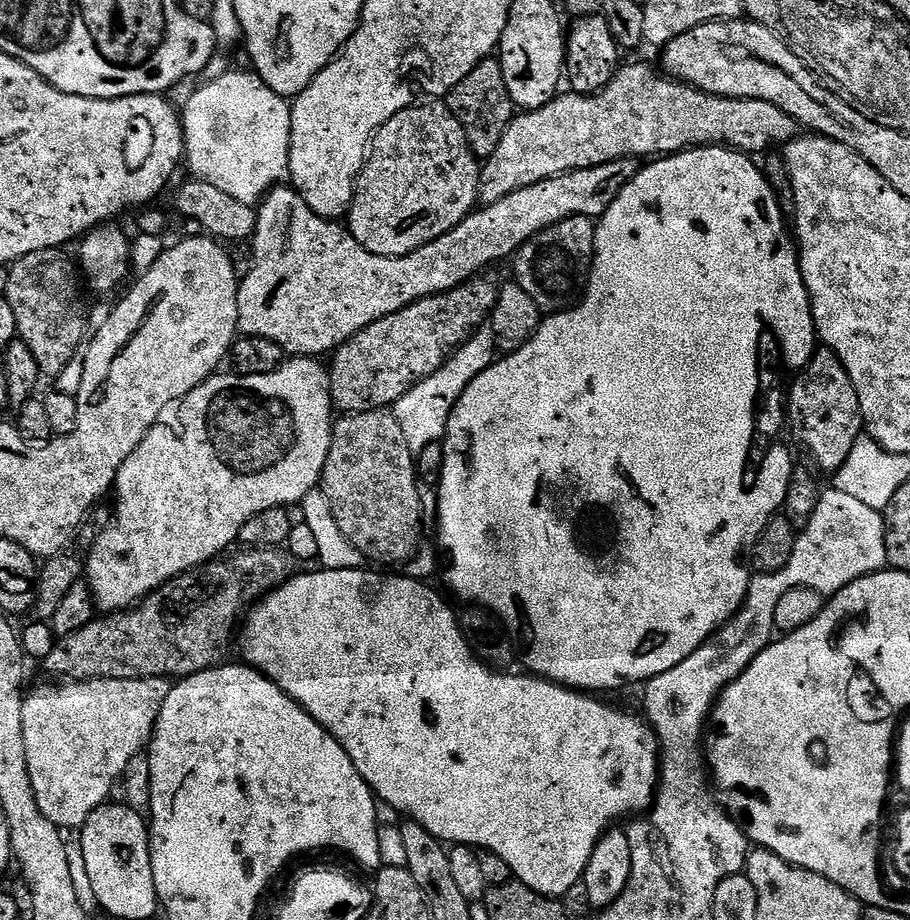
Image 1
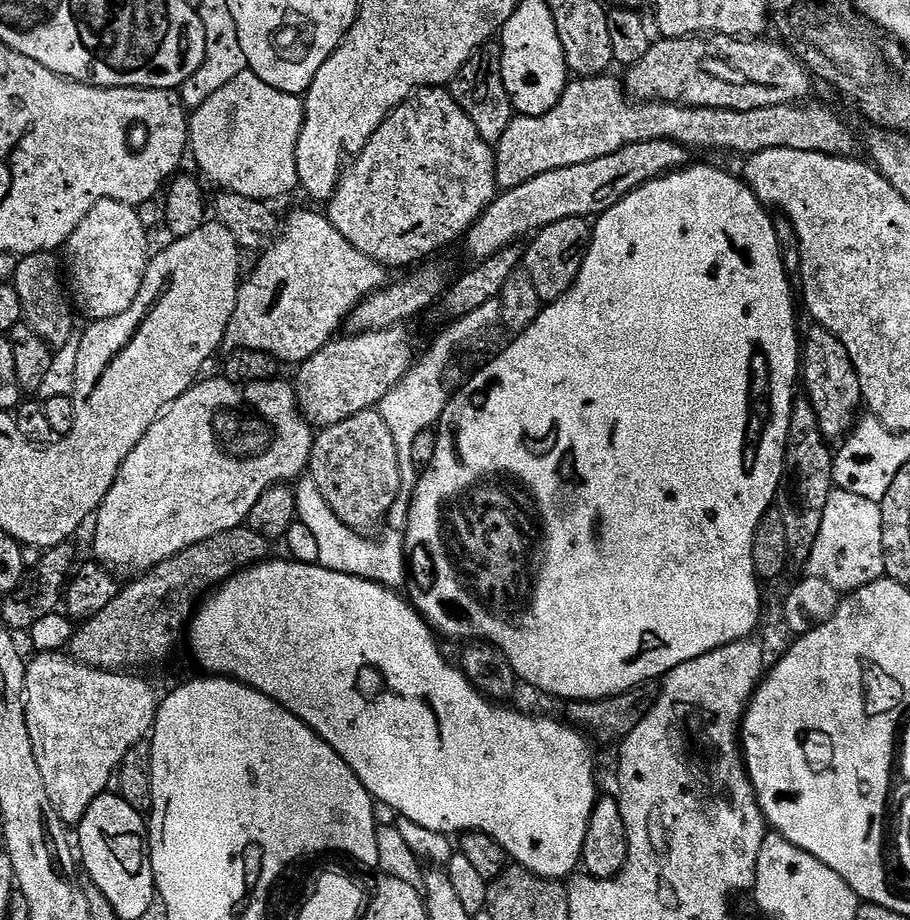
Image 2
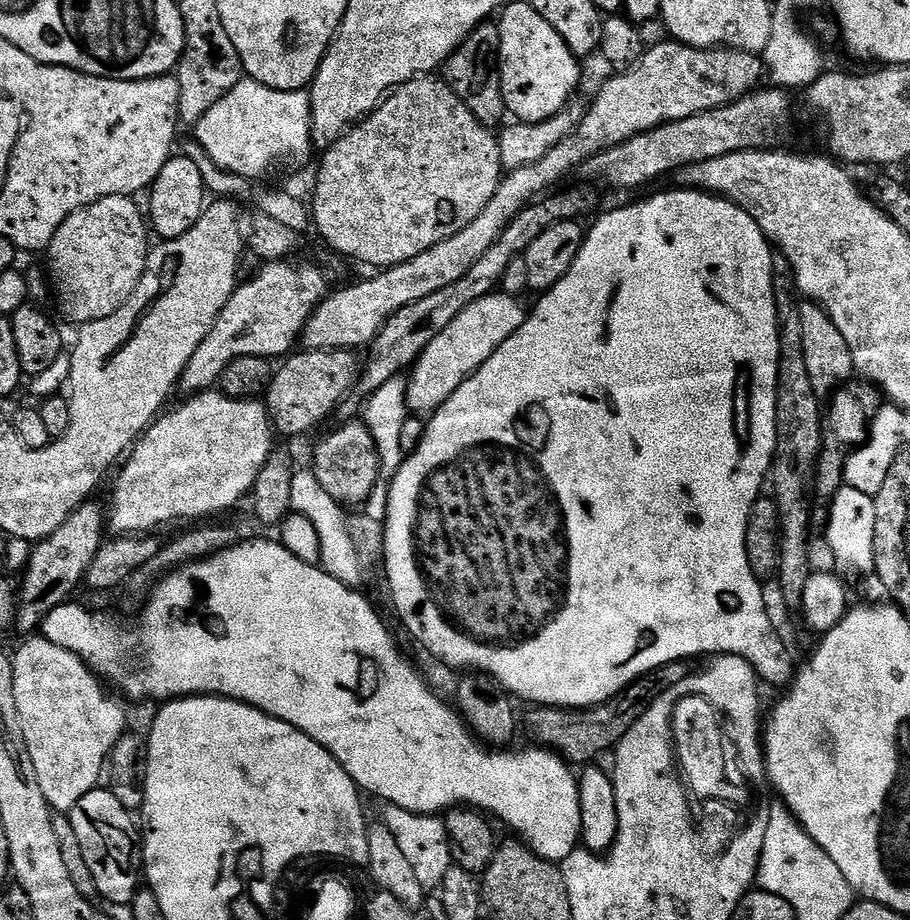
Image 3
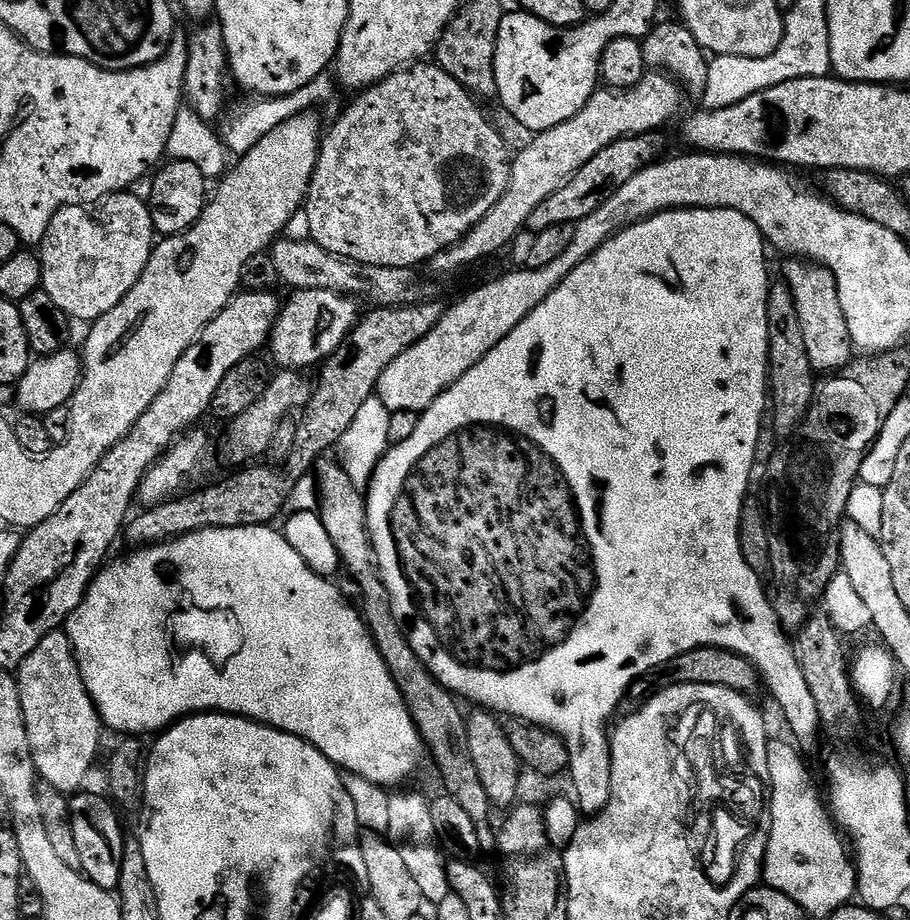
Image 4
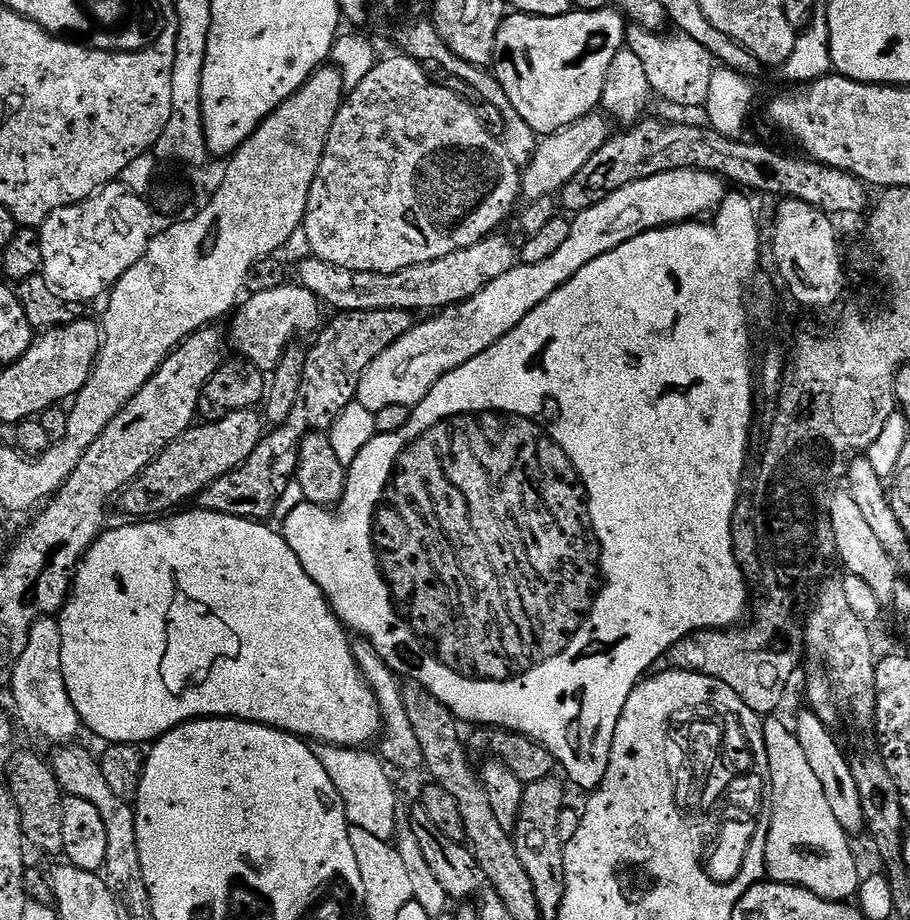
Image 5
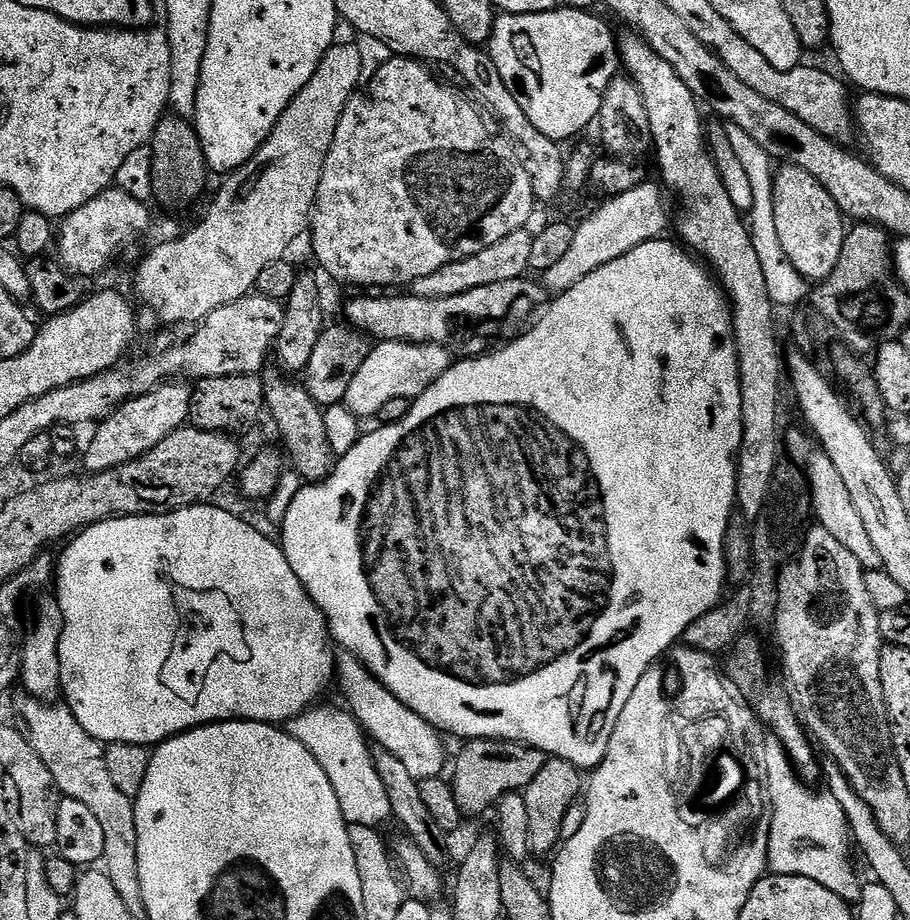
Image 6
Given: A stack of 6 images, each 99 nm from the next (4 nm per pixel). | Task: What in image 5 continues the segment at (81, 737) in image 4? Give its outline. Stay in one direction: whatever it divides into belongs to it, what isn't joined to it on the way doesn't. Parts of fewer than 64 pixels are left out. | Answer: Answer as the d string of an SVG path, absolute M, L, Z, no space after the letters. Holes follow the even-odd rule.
M41 618L34 622L28 635L26 650L22 650L22 658L18 658L18 666L14 666L14 678L10 685L12 700L20 711L20 720L36 736L49 740L52 746L64 746L77 739L76 735L82 732L80 715L70 702L70 694L66 688L66 678L62 674L62 634L59 623L52 618Z

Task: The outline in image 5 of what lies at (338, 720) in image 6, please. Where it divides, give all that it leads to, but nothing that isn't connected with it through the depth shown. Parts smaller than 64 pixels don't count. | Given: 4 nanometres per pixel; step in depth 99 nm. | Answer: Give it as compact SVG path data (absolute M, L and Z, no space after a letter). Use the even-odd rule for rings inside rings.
M356 638L352 640L352 653L356 658L356 664L360 672L366 678L366 682L372 687L376 694L376 704L380 707L380 718L382 721L382 739L379 741L380 752L396 768L404 772L412 772L415 768L423 769L424 758L422 747L419 745L418 737L414 732L414 726L410 724L409 715L403 706L403 694L401 692L401 681L390 666L374 650L372 643L367 638ZM317 743L314 751L342 798L349 825L366 830L377 838L395 841L398 831L396 790L383 762L374 753L368 752L372 750L339 748L333 744Z

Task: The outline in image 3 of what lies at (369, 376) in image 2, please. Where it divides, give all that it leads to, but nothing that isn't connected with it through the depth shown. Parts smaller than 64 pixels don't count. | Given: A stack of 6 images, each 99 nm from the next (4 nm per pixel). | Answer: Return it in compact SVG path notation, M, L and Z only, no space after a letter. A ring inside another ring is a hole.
M300 350L289 355L281 363L285 364L275 369L272 385L266 393L268 414L275 431L284 436L304 436L314 431L343 402L344 395L357 387L362 364L356 361L356 356L352 350Z

